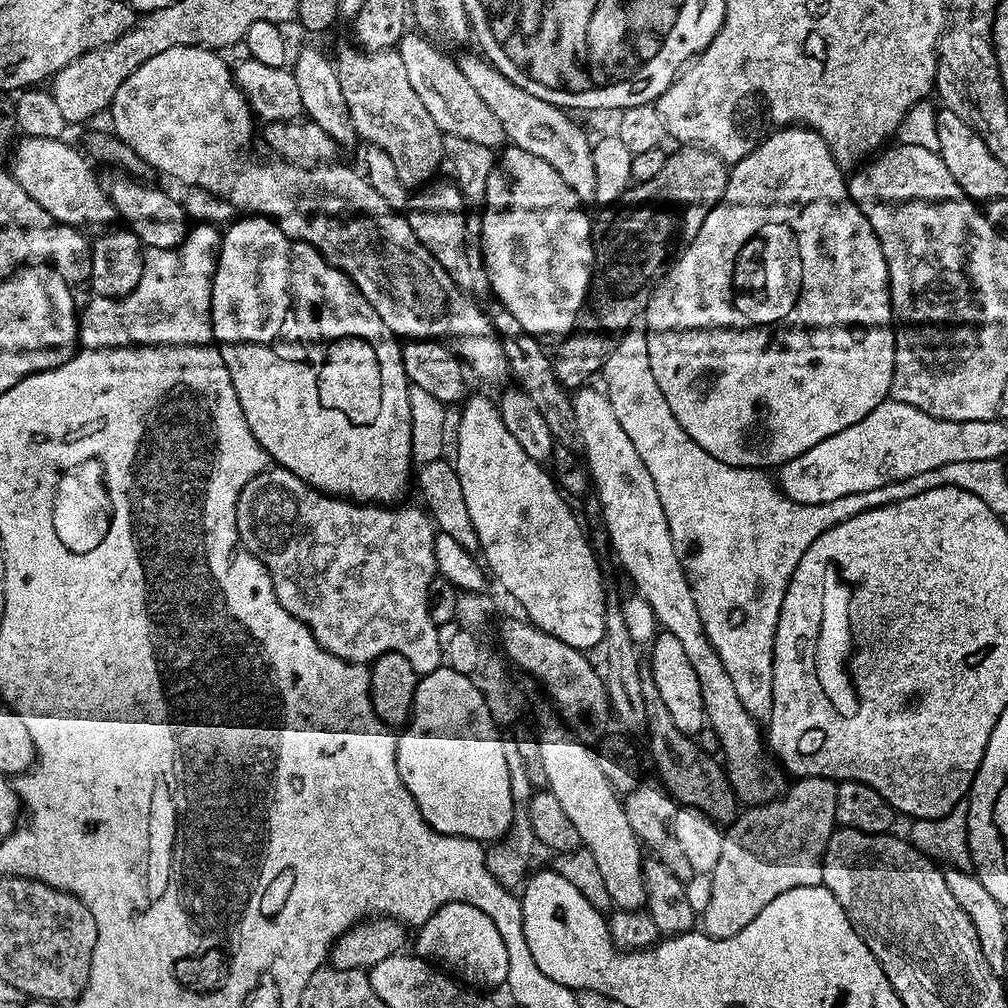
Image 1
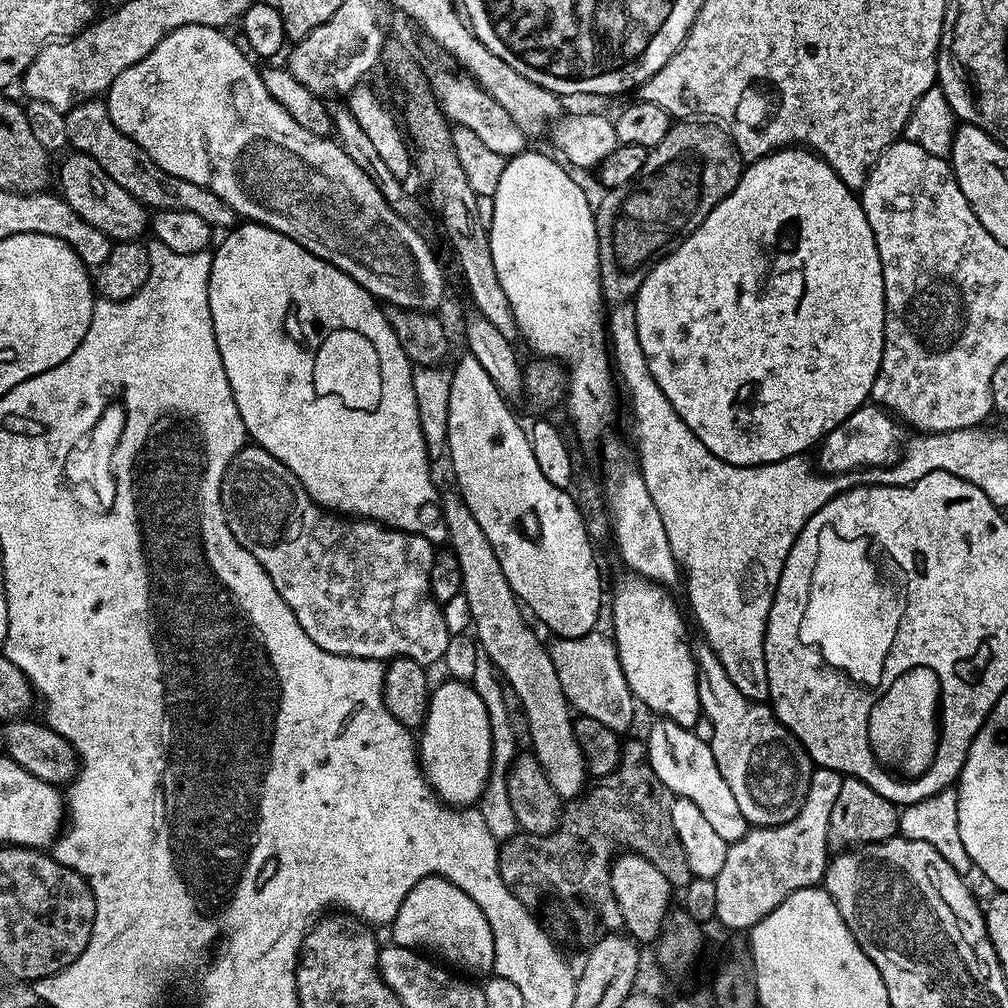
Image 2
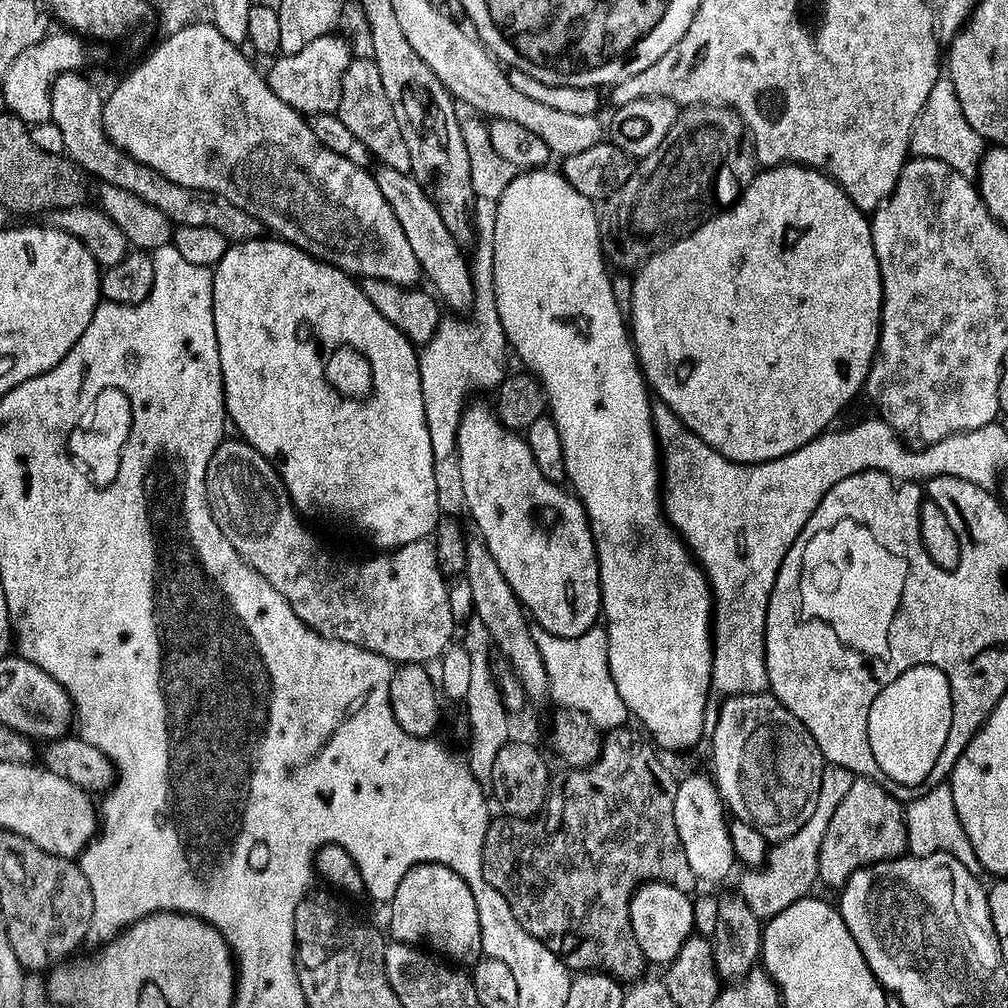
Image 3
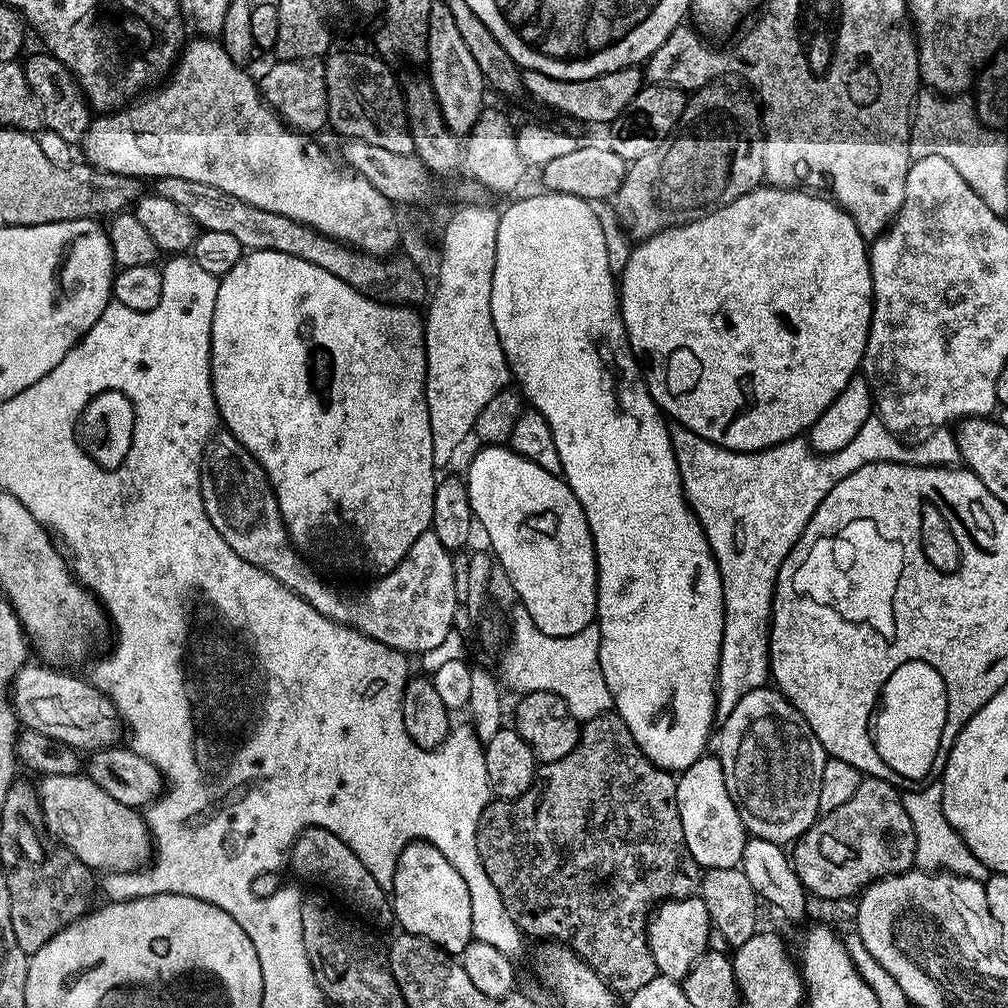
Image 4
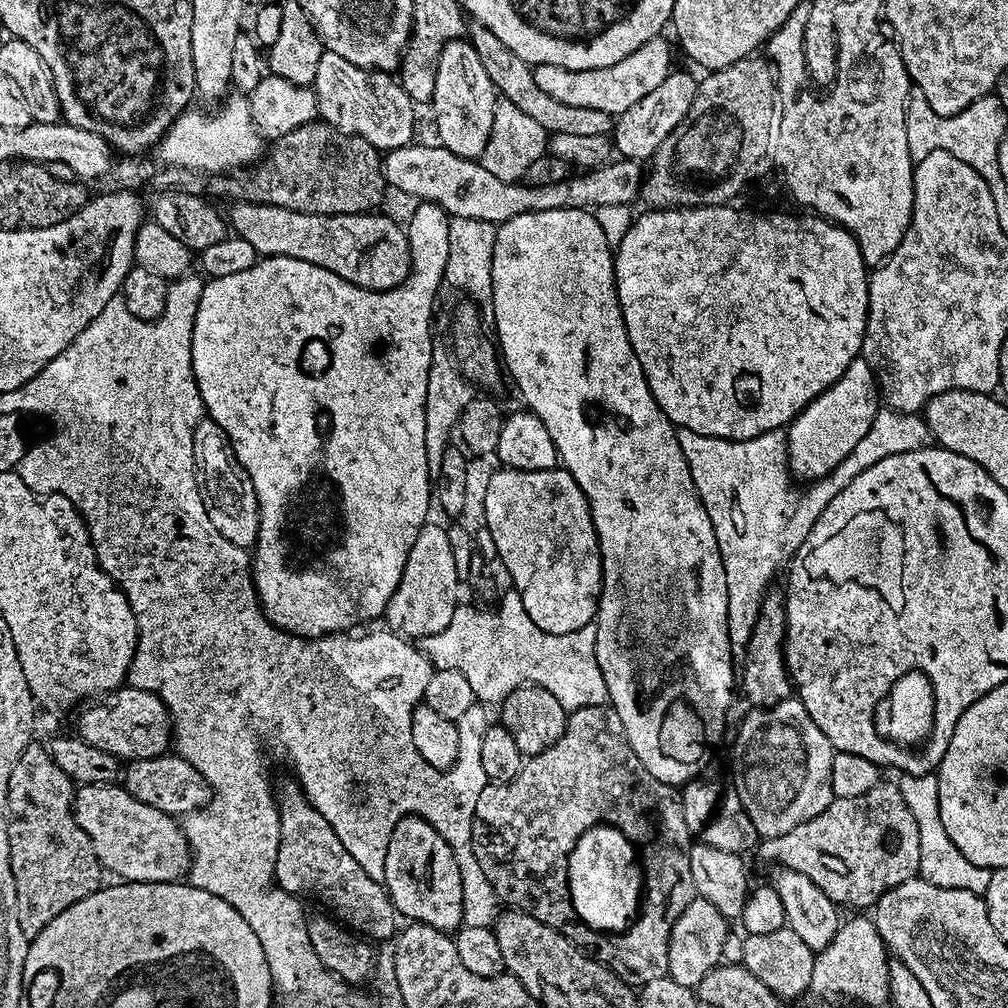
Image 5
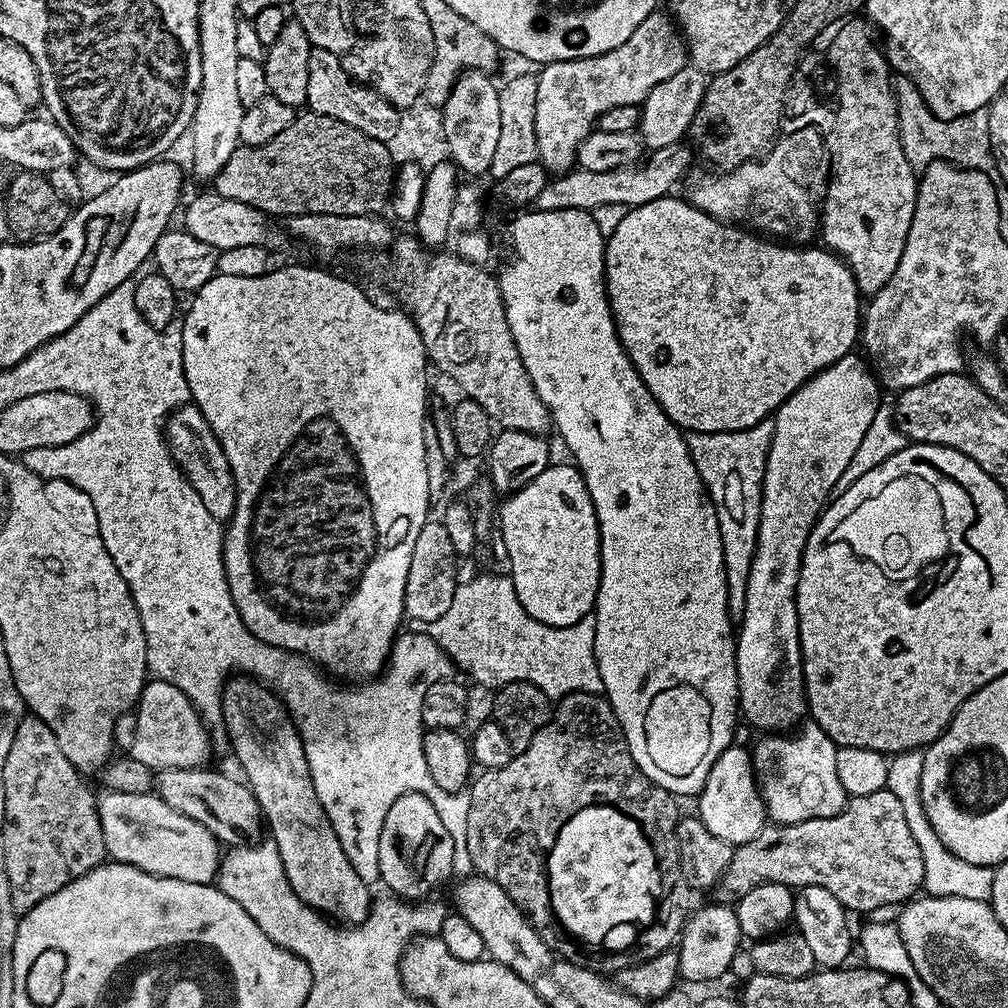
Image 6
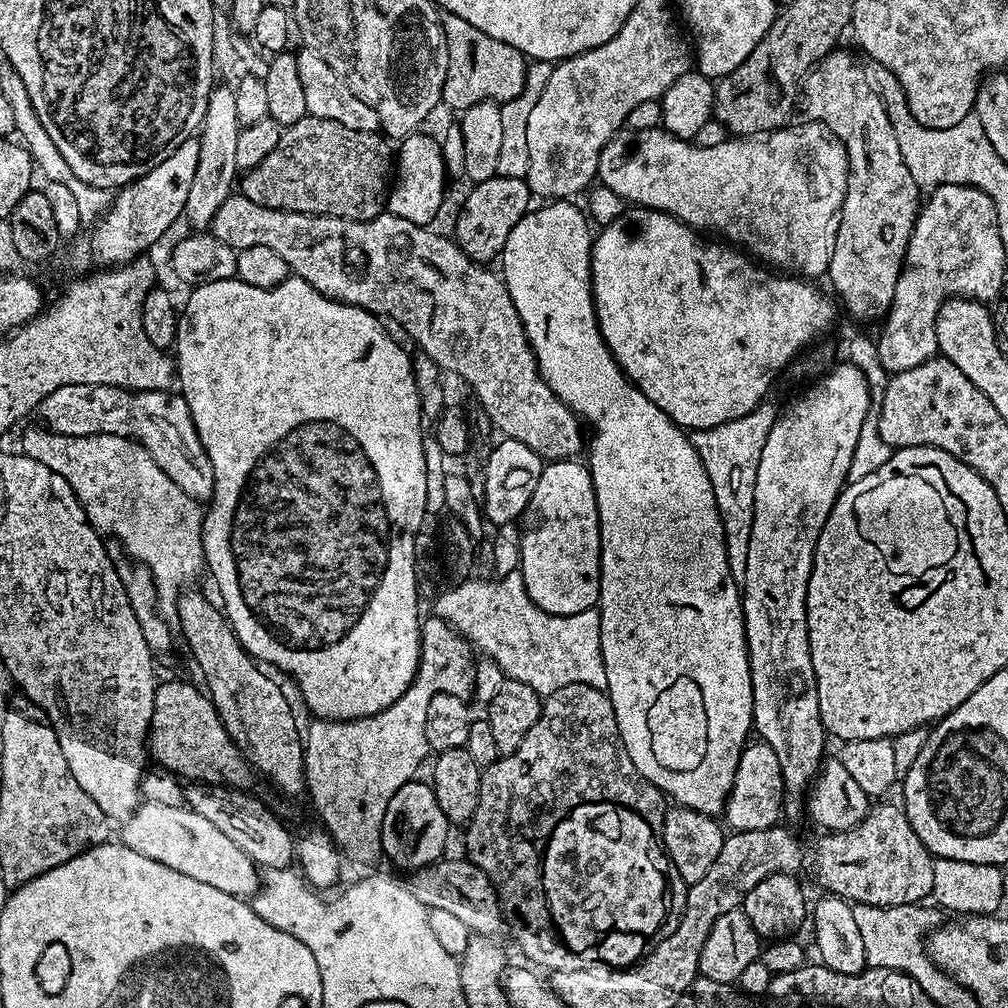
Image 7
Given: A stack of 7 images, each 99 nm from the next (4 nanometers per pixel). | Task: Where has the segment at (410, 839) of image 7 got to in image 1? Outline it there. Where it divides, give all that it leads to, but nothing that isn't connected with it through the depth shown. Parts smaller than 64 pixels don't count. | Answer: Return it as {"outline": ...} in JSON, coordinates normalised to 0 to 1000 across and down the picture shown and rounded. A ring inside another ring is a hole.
{"outline":[[[447,893],[444,897],[430,901],[412,924],[414,924],[412,947],[426,954],[432,954],[438,961],[455,969],[461,977],[499,977],[503,973],[502,937],[498,935],[498,927],[494,927],[490,915],[482,911],[478,903],[457,893]]]}

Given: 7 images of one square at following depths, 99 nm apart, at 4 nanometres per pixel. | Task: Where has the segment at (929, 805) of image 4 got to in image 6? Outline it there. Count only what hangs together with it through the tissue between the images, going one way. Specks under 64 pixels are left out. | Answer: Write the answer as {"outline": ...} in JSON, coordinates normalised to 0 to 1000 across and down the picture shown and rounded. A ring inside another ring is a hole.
{"outline":[[[916,745],[890,746],[882,753],[879,768],[879,782],[885,785],[887,792],[891,792],[891,796],[895,796],[895,804],[899,808],[903,827],[907,827],[907,835],[911,835],[911,843],[915,843],[916,884],[923,889],[983,894],[987,864],[978,859],[970,859],[966,855],[958,855],[958,851],[950,851],[950,847],[943,845],[935,835],[935,831],[927,827],[927,819],[923,819],[923,812],[919,812],[919,804],[915,800],[913,787],[916,755]]]}

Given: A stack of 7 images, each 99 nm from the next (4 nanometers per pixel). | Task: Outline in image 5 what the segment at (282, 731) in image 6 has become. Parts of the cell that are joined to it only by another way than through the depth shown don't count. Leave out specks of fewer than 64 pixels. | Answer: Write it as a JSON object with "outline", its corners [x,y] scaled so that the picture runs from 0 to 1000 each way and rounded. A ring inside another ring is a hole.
{"outline":[[[287,772],[279,778],[275,777],[272,782],[274,791],[274,803],[278,809],[278,830],[276,831],[276,847],[274,848],[274,858],[270,860],[272,877],[277,884],[286,885],[295,891],[311,889],[317,897],[322,897],[324,904],[342,921],[362,930],[373,933],[386,933],[392,928],[395,921],[395,906],[389,900],[389,892],[385,890],[385,884],[381,882],[380,876],[363,867],[355,855],[351,855],[351,850],[347,848],[347,843],[335,835],[335,827],[319,808],[306,795],[306,790],[302,783],[298,781],[293,773]]]}

